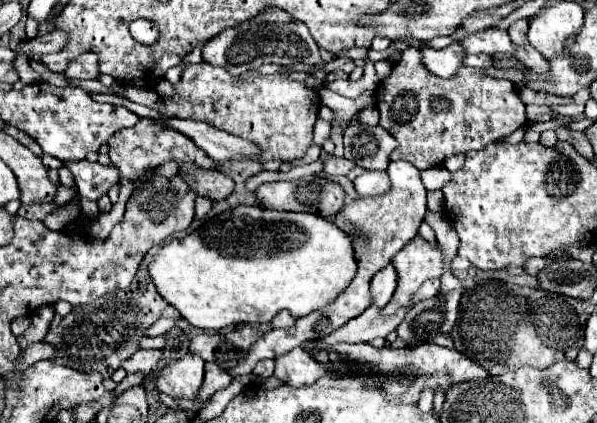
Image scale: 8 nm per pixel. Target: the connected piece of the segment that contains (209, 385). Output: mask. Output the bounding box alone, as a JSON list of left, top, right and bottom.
[194,362,232,402]

